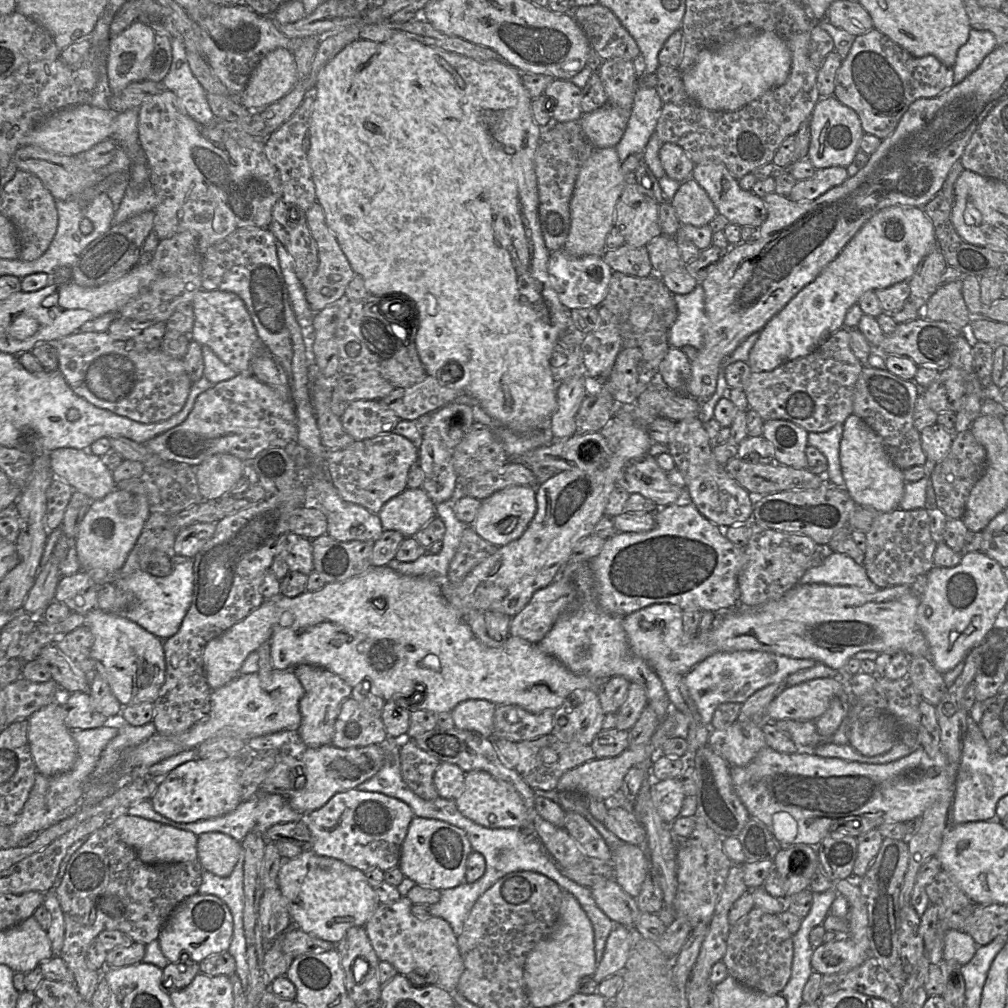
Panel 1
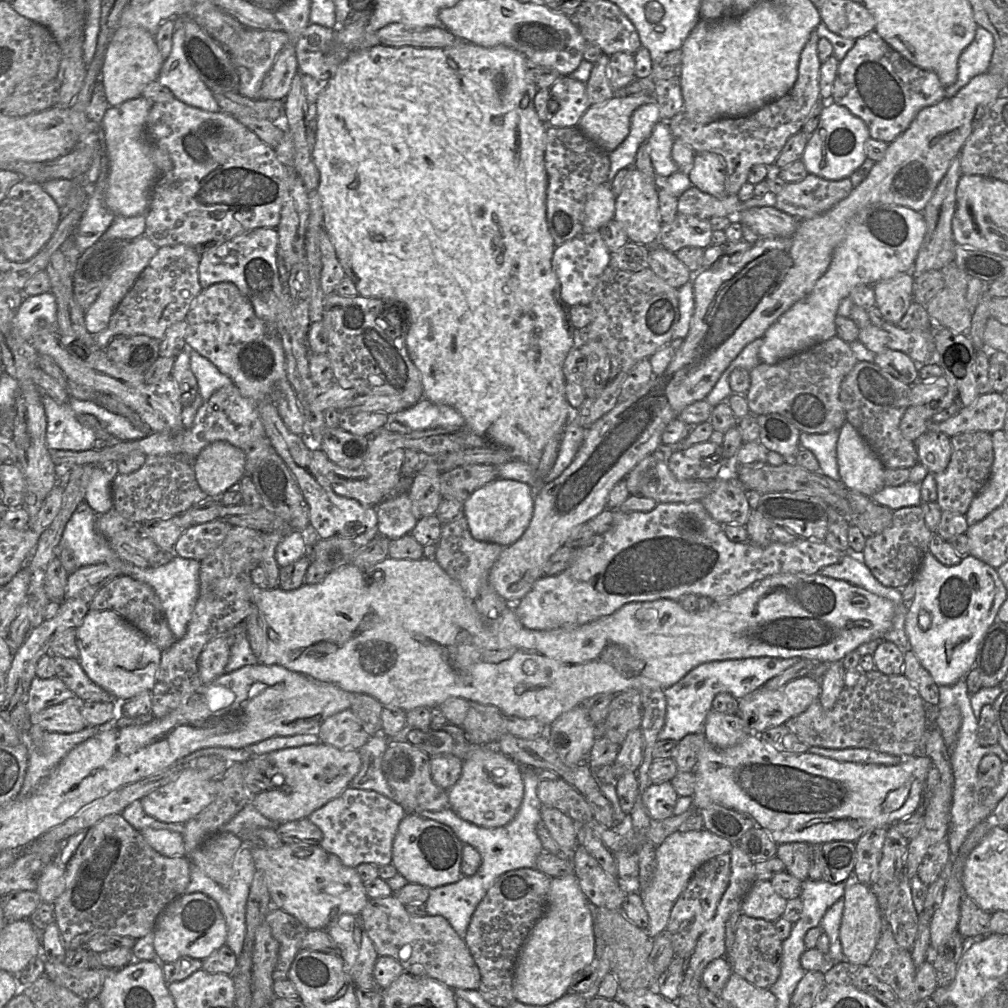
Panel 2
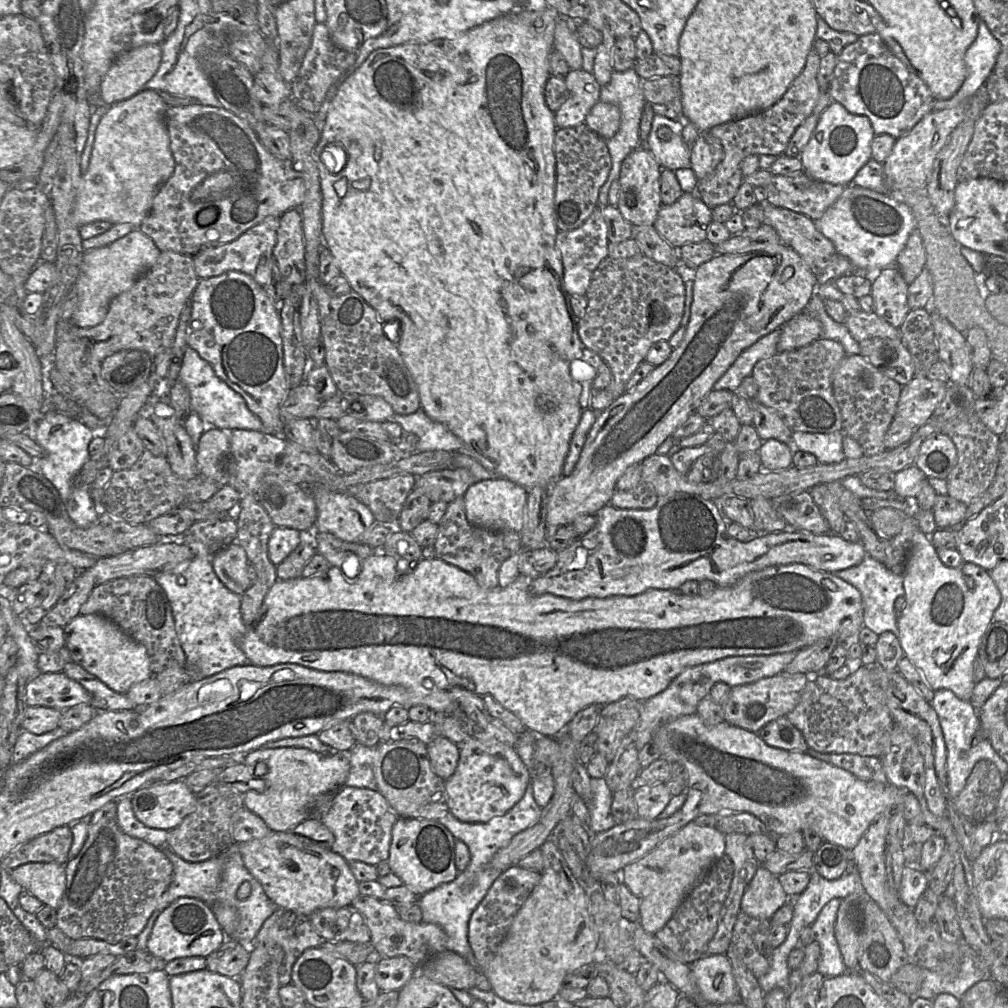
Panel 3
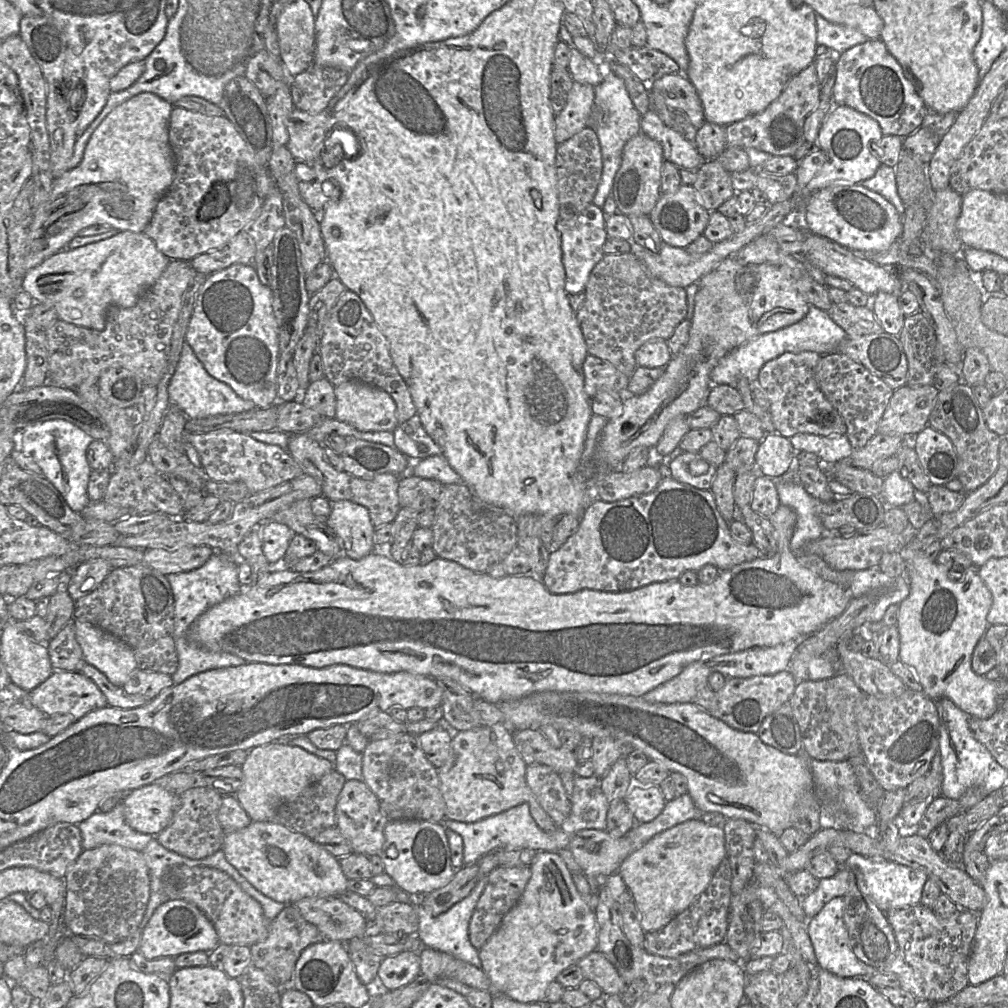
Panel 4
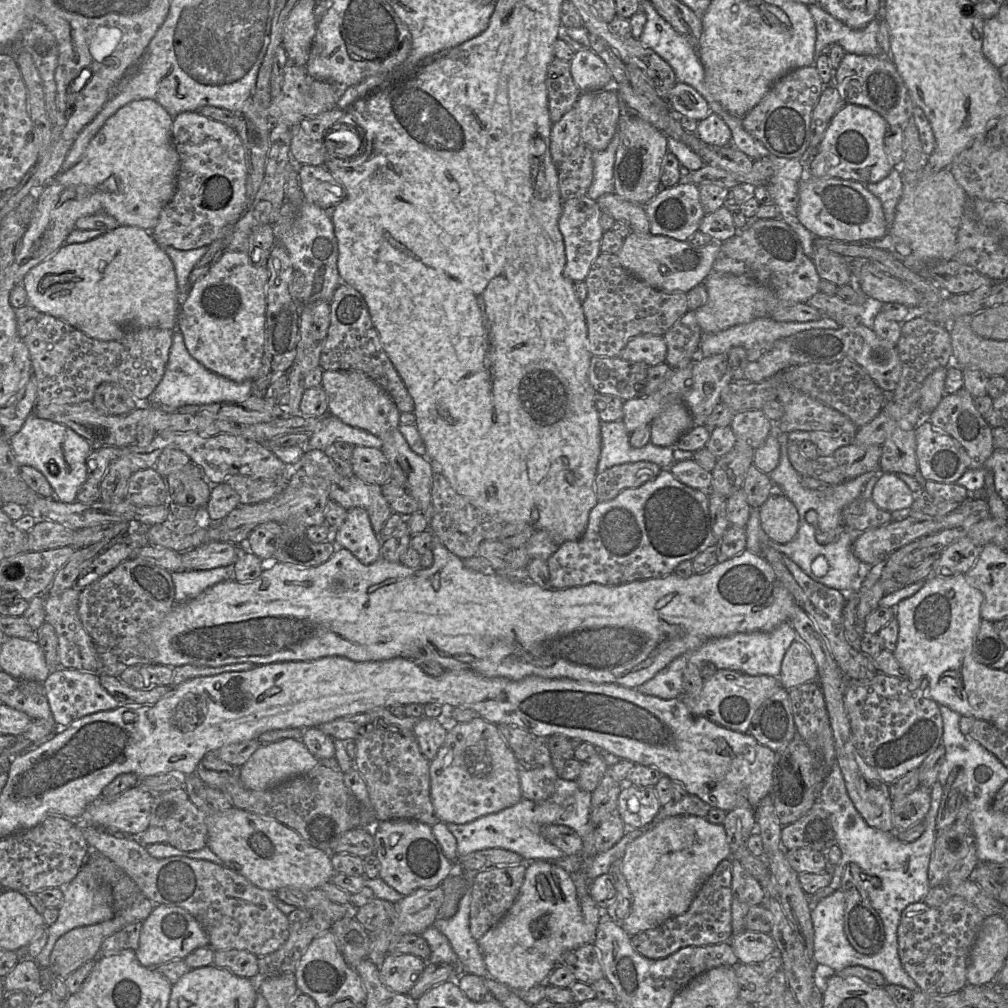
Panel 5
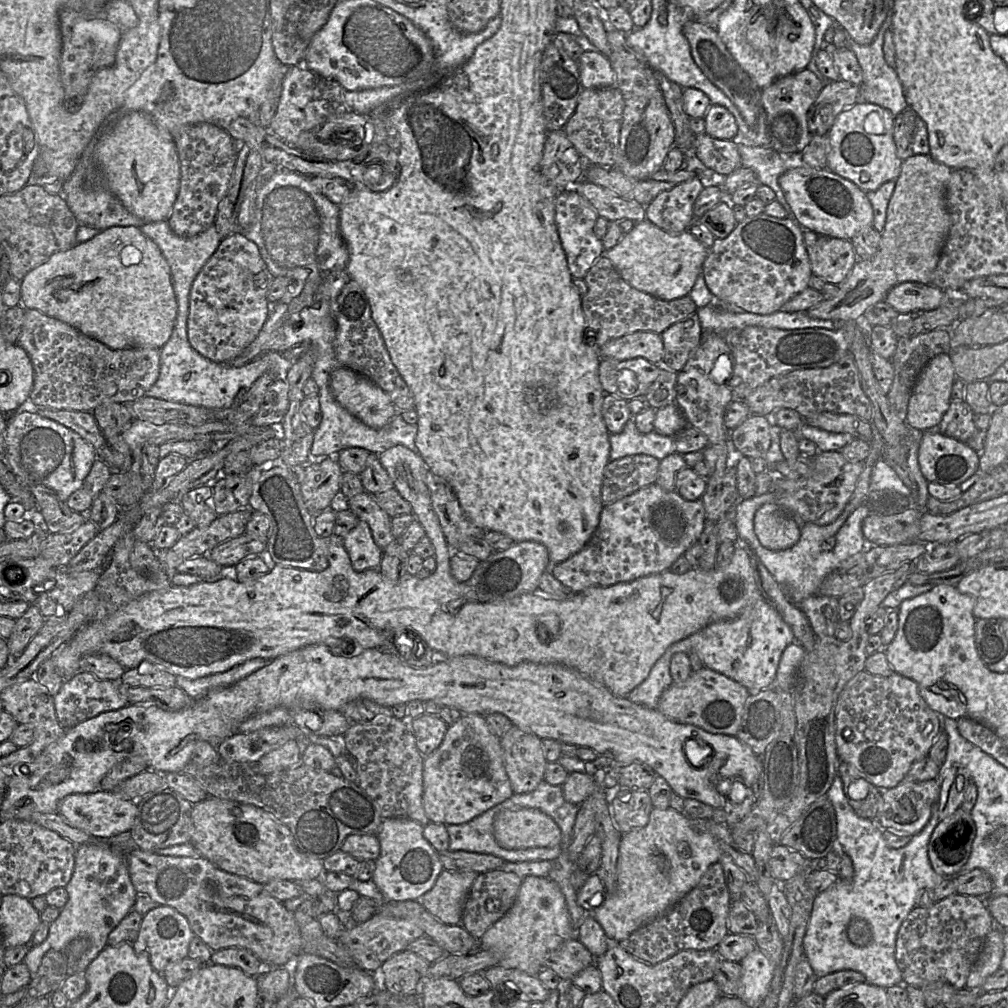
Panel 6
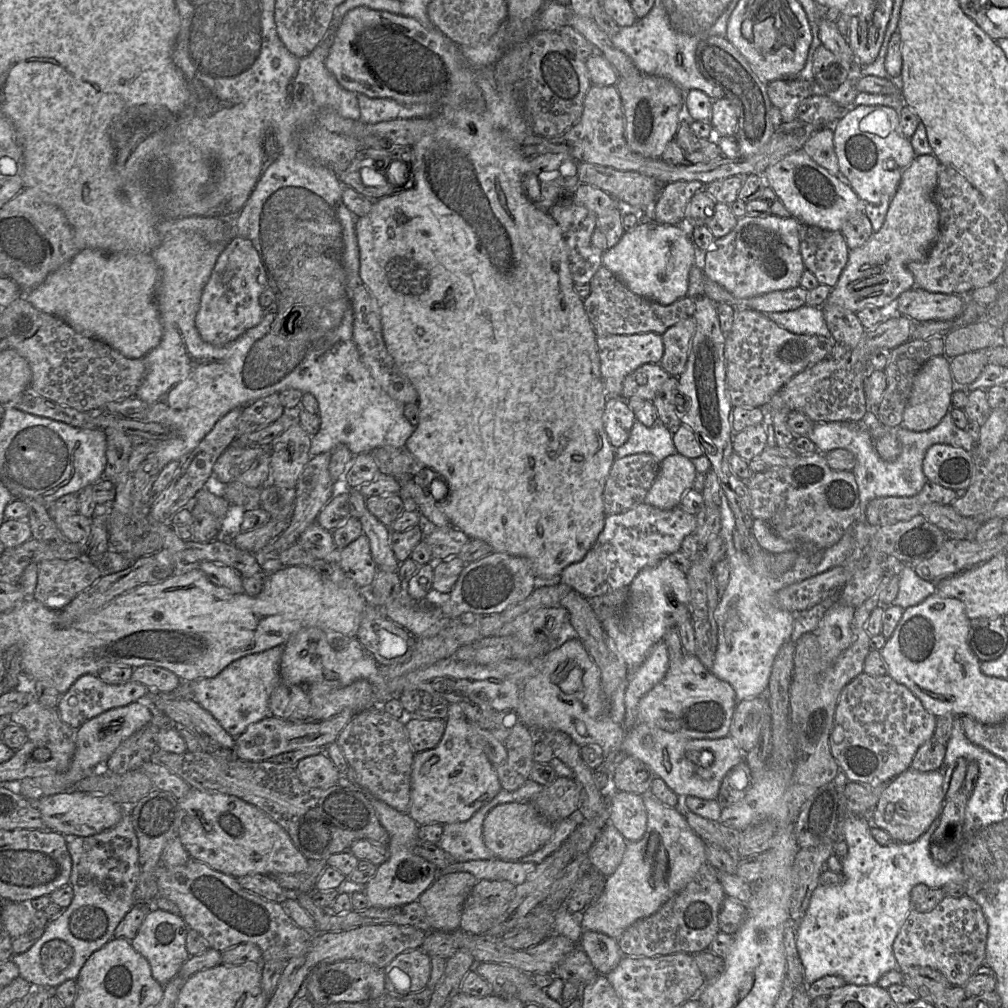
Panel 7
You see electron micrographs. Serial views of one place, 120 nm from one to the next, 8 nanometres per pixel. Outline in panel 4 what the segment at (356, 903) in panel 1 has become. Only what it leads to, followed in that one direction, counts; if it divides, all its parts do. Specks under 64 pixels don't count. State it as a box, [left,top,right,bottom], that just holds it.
[221,821,348,905]

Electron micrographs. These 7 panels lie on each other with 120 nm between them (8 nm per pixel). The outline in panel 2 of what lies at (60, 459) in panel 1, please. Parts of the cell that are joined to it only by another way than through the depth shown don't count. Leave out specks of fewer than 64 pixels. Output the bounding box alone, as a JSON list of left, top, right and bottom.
[85,466,113,515]

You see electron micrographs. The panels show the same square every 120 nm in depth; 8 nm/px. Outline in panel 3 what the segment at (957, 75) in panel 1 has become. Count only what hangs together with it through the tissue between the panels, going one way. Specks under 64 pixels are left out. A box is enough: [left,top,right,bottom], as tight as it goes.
[933,19,1000,110]

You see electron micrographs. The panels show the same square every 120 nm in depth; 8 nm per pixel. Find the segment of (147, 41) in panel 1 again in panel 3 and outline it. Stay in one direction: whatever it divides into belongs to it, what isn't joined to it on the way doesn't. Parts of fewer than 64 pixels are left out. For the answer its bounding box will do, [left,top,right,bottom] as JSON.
[103,44,161,105]

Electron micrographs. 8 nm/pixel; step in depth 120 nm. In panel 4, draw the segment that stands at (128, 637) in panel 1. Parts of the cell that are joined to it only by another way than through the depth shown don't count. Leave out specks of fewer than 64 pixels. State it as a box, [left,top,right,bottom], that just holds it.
[73,619,137,687]

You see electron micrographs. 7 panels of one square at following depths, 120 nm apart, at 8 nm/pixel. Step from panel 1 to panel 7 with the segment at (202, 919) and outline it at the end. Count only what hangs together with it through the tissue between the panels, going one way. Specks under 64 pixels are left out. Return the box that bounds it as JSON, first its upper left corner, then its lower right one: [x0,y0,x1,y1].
[131,908,190,986]

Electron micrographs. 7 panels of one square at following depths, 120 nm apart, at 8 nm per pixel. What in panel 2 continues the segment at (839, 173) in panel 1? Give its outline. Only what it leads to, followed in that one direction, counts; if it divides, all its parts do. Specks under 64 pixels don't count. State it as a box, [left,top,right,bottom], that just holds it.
[775,173,853,219]

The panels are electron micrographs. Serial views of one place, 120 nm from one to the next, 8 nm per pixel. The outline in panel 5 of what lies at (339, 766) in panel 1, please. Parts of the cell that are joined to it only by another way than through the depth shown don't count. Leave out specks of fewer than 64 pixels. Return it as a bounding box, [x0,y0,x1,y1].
[239,739,320,791]

